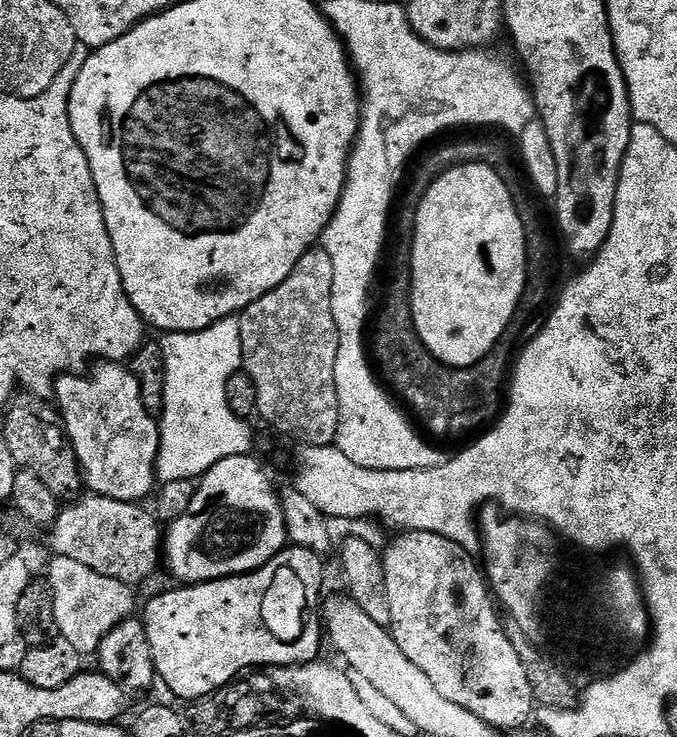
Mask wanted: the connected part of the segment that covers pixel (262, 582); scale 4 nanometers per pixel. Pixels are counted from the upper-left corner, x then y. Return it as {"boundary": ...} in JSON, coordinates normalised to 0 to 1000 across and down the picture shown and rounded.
{"boundary":[[[425,741],[378,776],[335,782],[332,787],[312,787],[307,792],[260,795],[256,803],[227,810],[213,825],[210,845],[235,927],[242,927],[263,948],[282,953],[332,934],[365,906],[400,909],[462,900],[471,891],[467,889],[473,885],[473,867],[477,870],[482,863],[476,851],[480,767],[474,750]]]}

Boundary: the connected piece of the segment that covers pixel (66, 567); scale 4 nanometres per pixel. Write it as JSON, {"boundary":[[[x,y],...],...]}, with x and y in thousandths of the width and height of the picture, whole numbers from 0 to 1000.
{"boundary":[[[83,754],[78,761],[68,777],[68,786],[72,795],[78,798],[80,834],[89,856],[87,867],[103,871],[103,877],[109,877],[109,882],[115,882],[121,887],[146,886],[148,874],[157,863],[183,841],[196,840],[199,830],[195,829],[201,825],[201,809],[195,805],[199,803],[196,794],[182,792],[168,784],[157,784],[157,779],[145,779],[139,773],[121,768],[121,763],[109,763],[109,757]]]}

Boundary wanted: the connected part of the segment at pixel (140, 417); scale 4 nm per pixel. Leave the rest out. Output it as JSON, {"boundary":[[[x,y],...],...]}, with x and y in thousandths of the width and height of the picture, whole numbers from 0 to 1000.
{"boundary":[[[148,491],[137,499],[142,501],[131,510],[95,507],[81,517],[80,539],[83,537],[81,547],[92,566],[92,579],[112,612],[126,658],[140,672],[179,678],[188,684],[213,681],[233,662],[230,624],[236,616],[236,577],[232,566],[214,551],[207,516],[195,506],[194,498],[177,491]]]}

